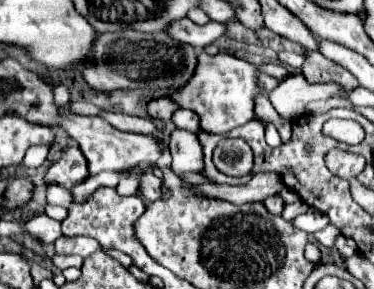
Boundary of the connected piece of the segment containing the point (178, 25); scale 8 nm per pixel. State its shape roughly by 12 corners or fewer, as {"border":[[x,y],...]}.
{"border":[[188,18],[168,24],[166,34],[202,50],[224,34],[224,24],[196,26]]}

